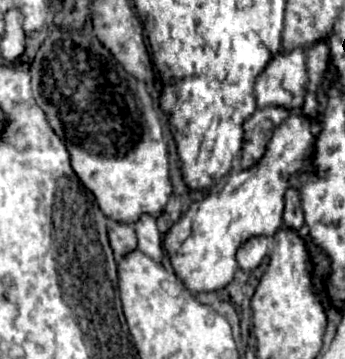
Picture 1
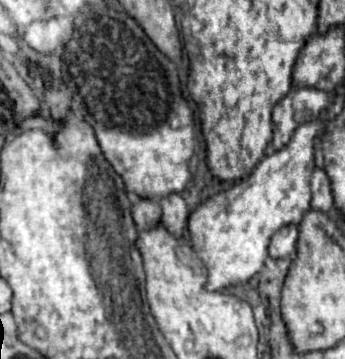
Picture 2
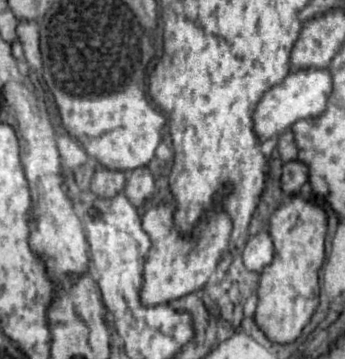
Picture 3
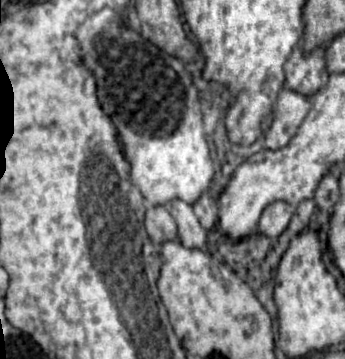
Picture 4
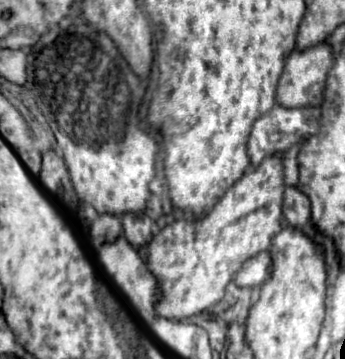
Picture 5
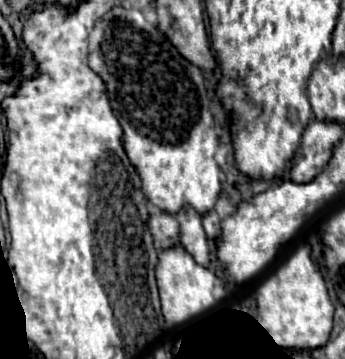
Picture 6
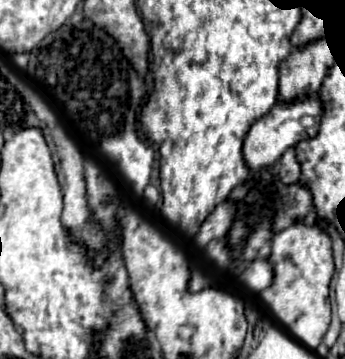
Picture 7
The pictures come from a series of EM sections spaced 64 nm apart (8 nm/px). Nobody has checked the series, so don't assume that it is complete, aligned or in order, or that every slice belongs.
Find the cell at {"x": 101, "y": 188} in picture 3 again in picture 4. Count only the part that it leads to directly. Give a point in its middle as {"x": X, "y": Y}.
{"x": 160, "y": 225}

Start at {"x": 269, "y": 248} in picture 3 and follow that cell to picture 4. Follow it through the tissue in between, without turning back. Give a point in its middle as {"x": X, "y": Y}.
{"x": 274, "y": 219}

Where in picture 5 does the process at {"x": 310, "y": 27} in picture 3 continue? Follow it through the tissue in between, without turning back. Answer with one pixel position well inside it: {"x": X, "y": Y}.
{"x": 303, "y": 81}

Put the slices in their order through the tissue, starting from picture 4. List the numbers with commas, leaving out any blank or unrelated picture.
4, 6, 1, 2, 5, 7, 3

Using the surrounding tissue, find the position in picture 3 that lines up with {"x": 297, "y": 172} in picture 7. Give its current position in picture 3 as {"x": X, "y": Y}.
{"x": 295, "y": 155}

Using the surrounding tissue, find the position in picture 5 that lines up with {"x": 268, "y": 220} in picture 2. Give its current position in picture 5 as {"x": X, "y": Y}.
{"x": 234, "y": 245}

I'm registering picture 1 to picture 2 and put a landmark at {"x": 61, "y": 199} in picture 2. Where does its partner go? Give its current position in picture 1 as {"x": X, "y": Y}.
{"x": 33, "y": 218}

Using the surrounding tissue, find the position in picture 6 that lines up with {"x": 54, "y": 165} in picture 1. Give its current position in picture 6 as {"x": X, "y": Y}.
{"x": 98, "y": 134}

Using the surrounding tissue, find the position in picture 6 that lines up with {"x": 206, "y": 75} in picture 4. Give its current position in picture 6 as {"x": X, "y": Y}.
{"x": 226, "y": 92}

